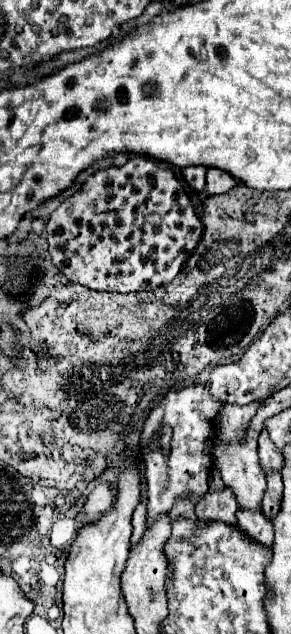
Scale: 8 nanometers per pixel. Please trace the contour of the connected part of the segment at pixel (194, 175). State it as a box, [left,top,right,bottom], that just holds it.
[184,168,206,192]

